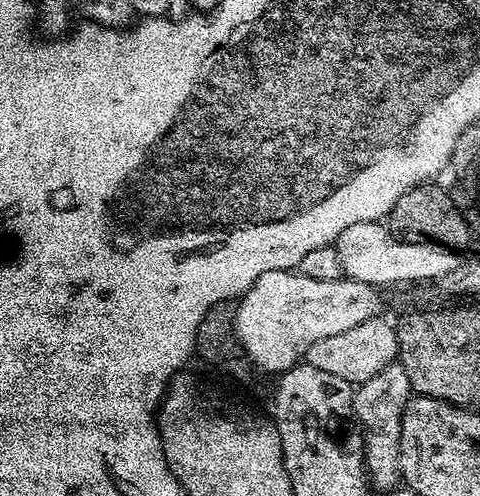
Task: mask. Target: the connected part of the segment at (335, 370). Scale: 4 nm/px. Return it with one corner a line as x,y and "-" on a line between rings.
383,320
366,321
357,327
349,327
349,331
341,331
341,335
329,335
329,339
313,343
313,347
307,349
306,364
321,367
321,371
329,371
329,375
345,379
352,387
358,387
364,381
378,377
385,366
396,360
399,351
395,325

